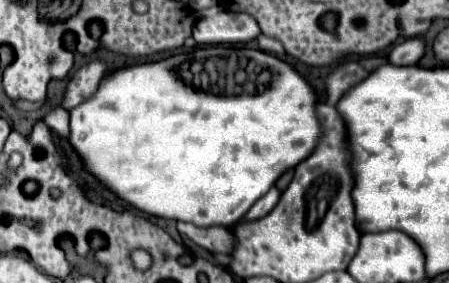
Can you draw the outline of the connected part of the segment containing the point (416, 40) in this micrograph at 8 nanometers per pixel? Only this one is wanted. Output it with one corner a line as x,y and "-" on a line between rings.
410,37
394,46
388,60
394,65
418,65
426,53
426,41
422,37

